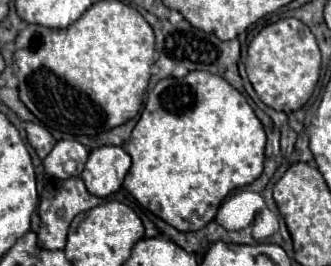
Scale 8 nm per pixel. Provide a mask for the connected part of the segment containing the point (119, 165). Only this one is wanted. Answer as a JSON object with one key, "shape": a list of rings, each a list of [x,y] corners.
{"shape":[[[100,146],[90,152],[82,180],[90,194],[106,198],[120,190],[130,168],[130,156],[120,146]]]}

